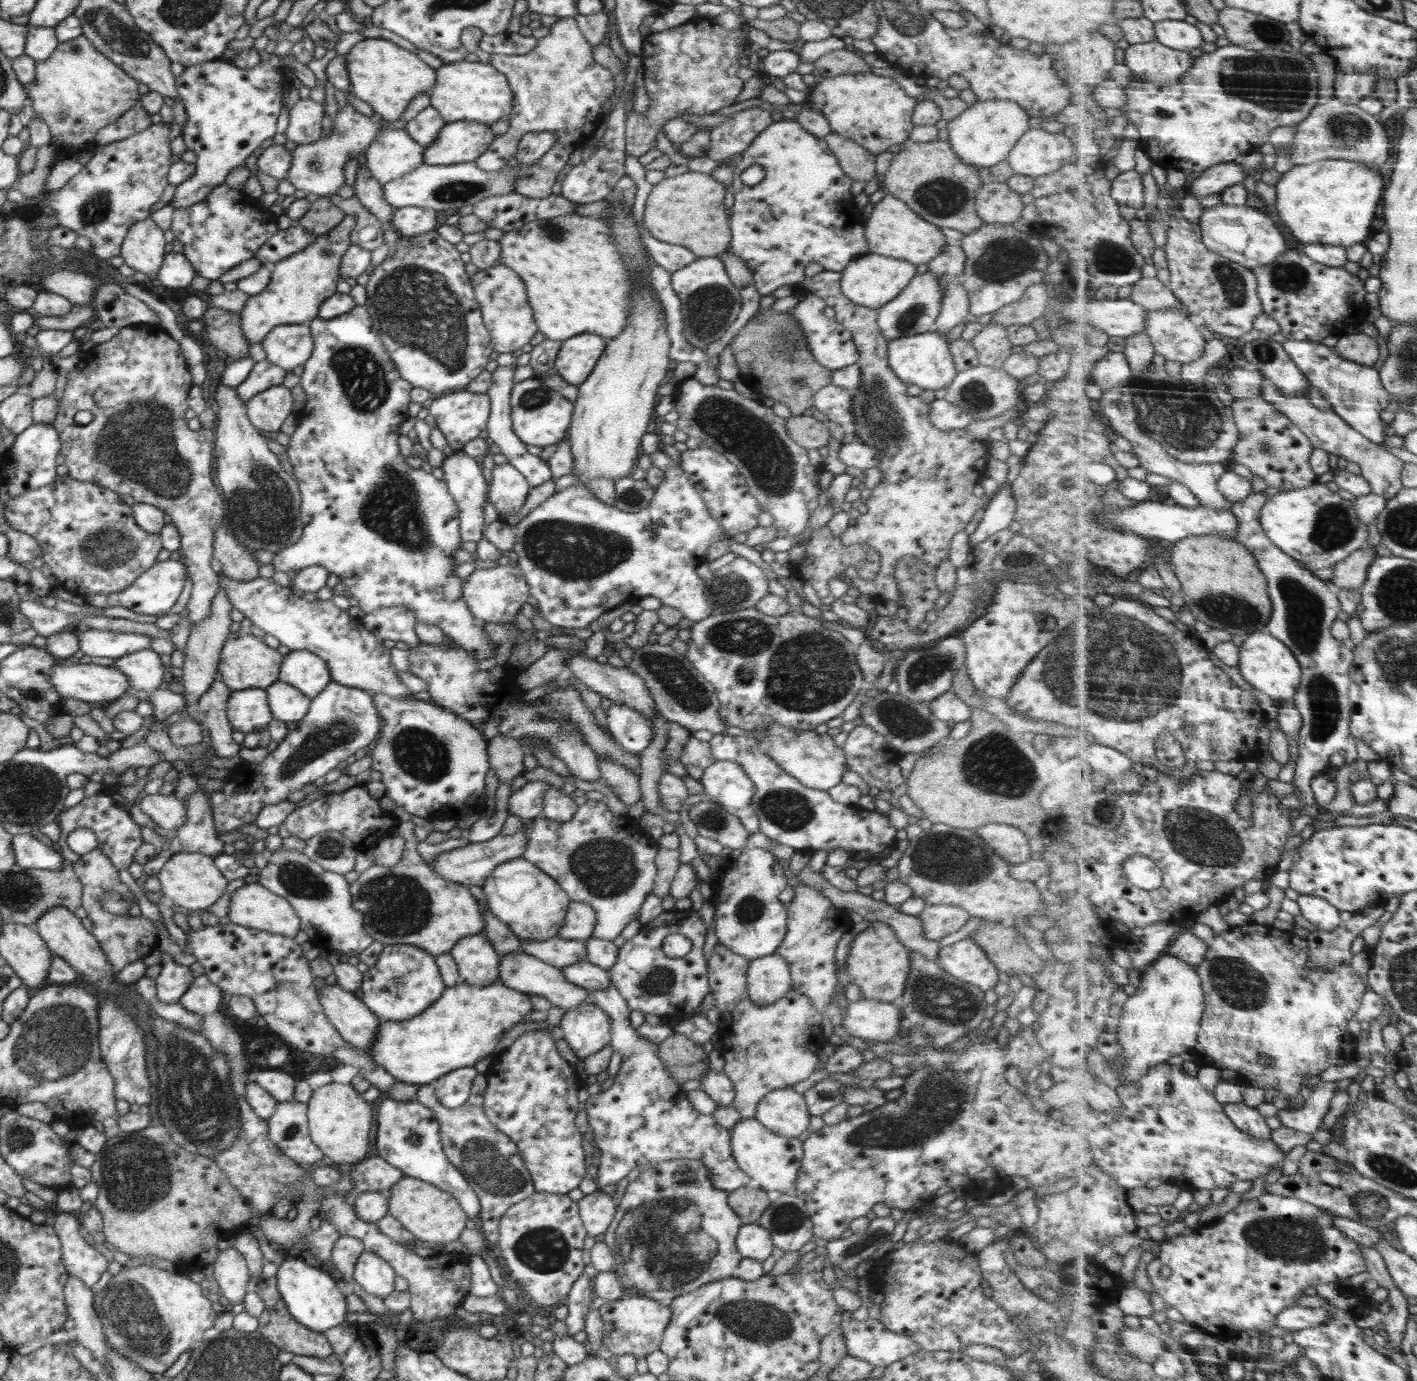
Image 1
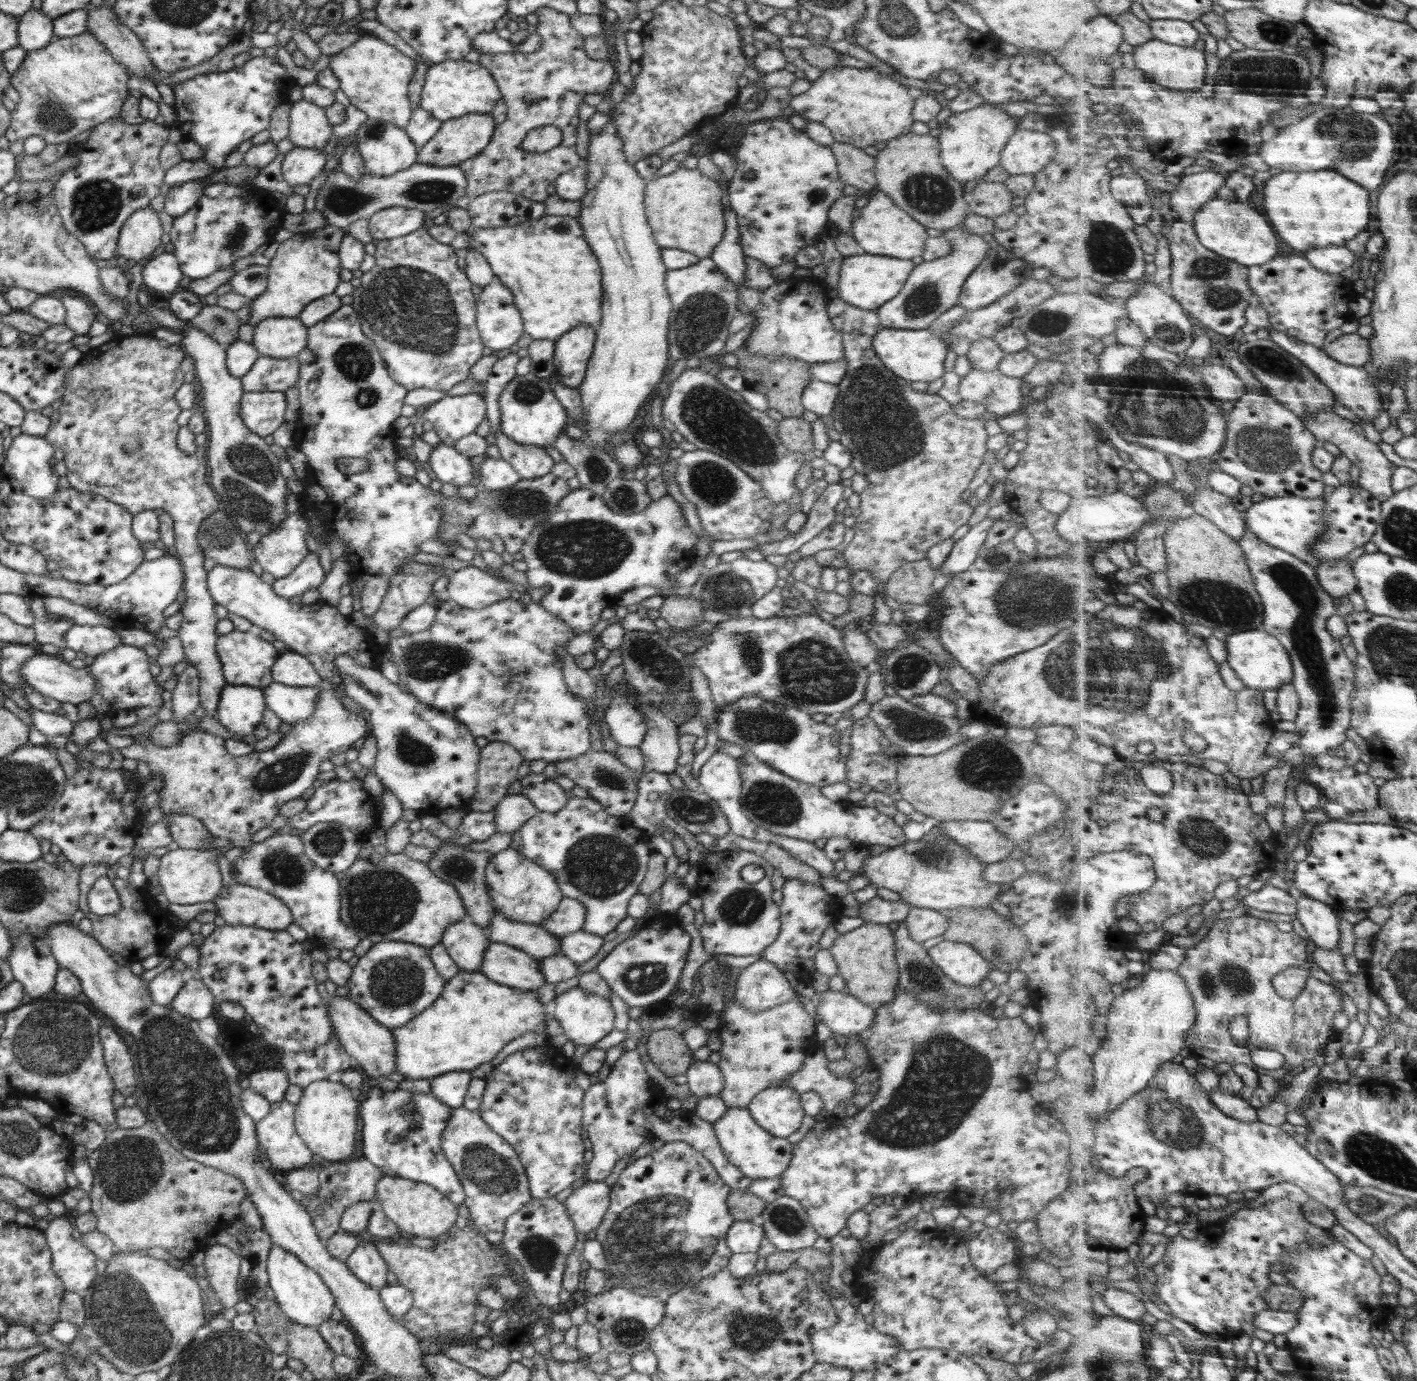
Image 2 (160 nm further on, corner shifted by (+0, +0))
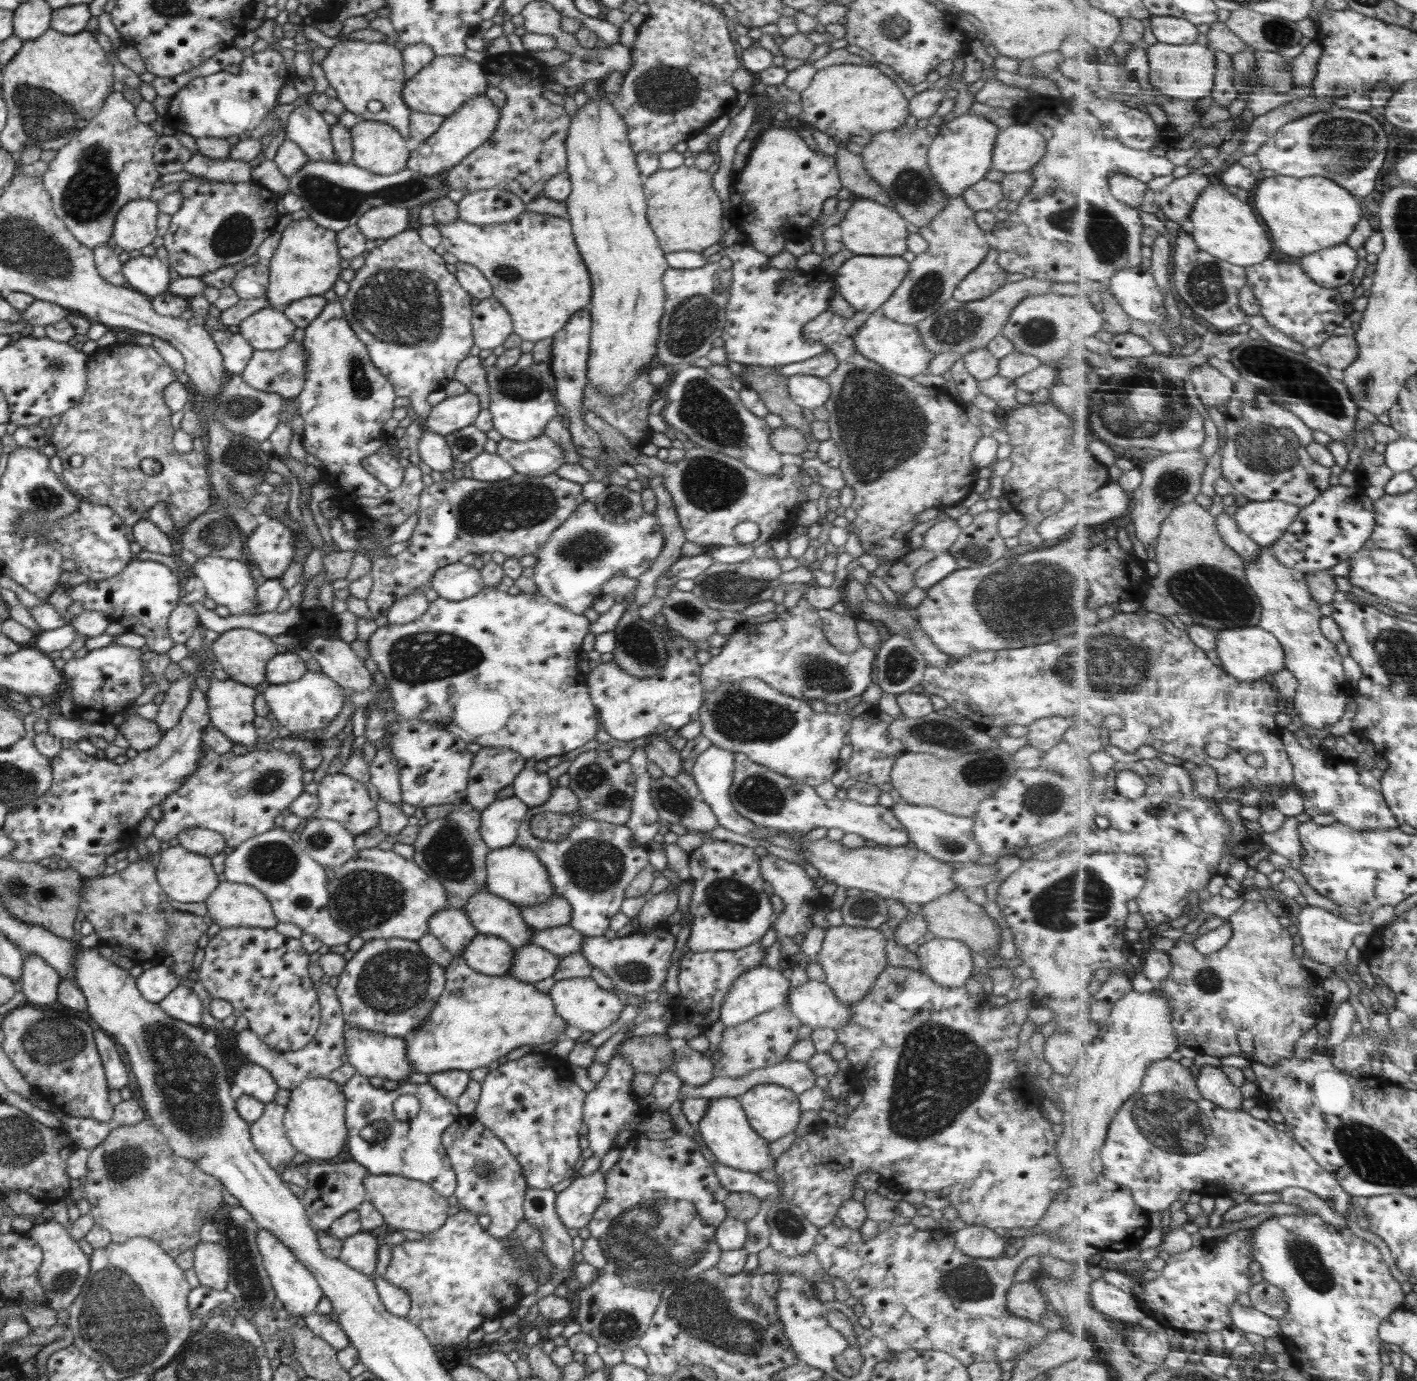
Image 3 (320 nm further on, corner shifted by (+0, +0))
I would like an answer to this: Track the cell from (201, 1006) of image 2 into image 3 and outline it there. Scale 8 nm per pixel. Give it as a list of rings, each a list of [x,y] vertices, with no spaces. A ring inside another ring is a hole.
[[[178,985],[166,998],[160,1000],[160,1008],[172,1018],[192,1025],[202,1024],[202,1002],[192,988]]]

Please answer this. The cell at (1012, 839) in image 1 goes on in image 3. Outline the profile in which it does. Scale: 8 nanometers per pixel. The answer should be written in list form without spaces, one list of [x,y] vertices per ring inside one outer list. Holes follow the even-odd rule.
[[[894,803],[891,806],[894,816],[906,827],[911,846],[923,850],[932,858],[944,862],[961,865],[974,861],[983,855],[975,842],[972,832],[973,817],[954,816],[938,810],[930,805],[911,805],[908,803]]]

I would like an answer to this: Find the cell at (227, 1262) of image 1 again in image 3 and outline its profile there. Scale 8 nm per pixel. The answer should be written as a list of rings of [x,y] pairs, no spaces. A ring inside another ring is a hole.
[[[200,1241],[195,1244],[193,1253],[194,1272],[200,1284],[219,1291],[226,1289],[229,1279],[229,1256],[226,1249],[219,1242]]]

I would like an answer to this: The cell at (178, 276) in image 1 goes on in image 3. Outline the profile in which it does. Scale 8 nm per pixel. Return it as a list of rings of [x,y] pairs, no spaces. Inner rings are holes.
[[[143,255],[130,258],[124,263],[122,273],[130,288],[149,297],[168,291],[172,280],[169,268],[164,266],[158,258],[148,258]]]

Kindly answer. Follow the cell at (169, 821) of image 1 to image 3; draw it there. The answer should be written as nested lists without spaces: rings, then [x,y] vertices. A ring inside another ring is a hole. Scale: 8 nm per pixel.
[[[200,827],[189,828],[180,833],[177,838],[182,848],[206,857],[220,854],[227,846],[222,835]]]

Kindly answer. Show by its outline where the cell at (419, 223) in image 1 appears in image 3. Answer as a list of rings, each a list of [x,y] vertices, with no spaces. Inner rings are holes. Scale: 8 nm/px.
[[[388,205],[370,209],[361,216],[356,225],[367,239],[382,242],[408,229],[408,220],[408,209]]]

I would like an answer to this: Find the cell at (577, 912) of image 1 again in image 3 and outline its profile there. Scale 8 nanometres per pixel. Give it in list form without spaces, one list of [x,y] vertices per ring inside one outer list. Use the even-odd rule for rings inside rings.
[[[558,895],[550,896],[542,904],[528,905],[519,909],[526,924],[540,930],[568,925],[572,916],[570,903]]]

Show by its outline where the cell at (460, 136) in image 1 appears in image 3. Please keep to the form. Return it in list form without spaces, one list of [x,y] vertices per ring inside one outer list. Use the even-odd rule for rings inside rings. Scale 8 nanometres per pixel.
[[[485,94],[465,100],[457,111],[445,117],[433,136],[423,140],[416,150],[410,152],[407,168],[426,176],[443,176],[448,169],[460,164],[470,152],[490,139],[498,125],[499,111],[499,108]]]

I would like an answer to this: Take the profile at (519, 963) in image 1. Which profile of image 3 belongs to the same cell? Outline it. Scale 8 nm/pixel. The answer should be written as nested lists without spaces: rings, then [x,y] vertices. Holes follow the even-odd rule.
[[[476,933],[471,943],[461,952],[466,964],[490,976],[510,975],[515,949],[500,937]]]

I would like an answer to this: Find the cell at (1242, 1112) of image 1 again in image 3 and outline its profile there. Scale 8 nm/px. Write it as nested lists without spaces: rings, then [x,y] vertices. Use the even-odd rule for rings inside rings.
[[[1206,1065],[1201,1068],[1197,1078],[1202,1095],[1218,1106],[1228,1110],[1242,1110],[1244,1094],[1232,1080],[1222,1066]]]

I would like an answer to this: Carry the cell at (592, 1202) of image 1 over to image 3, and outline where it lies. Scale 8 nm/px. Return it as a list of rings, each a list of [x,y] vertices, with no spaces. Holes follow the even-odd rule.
[[[601,1171],[593,1172],[589,1175],[575,1175],[571,1179],[571,1184],[567,1188],[558,1192],[555,1198],[555,1209],[557,1216],[566,1229],[582,1229],[587,1227],[597,1212],[606,1194],[605,1175]]]

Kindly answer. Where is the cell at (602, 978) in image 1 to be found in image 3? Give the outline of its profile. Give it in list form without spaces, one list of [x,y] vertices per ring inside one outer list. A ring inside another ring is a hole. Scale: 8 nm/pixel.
[[[532,943],[514,949],[515,955],[509,974],[522,982],[535,983],[551,977],[560,962],[560,956]]]

